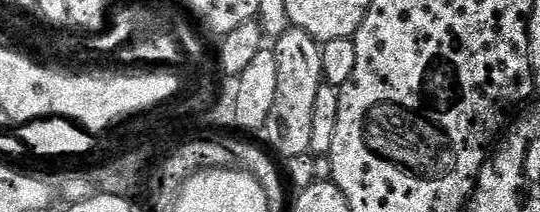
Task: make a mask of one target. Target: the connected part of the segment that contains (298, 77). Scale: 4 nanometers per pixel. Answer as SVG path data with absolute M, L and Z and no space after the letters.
M287 28L273 43L273 49L277 56L277 100L273 100L273 112L269 112L265 135L276 155L299 158L310 151L313 140L313 104L317 101L317 92L325 84L321 68L323 48L309 32Z

